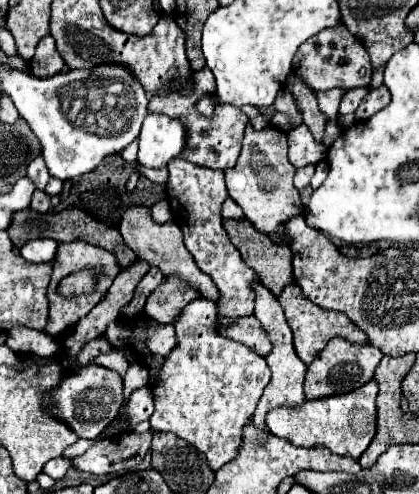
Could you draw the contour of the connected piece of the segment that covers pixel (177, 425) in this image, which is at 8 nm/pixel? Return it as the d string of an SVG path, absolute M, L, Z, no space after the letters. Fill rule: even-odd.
M201 298L185 306L181 316L175 322L177 330L177 348L165 356L165 366L159 372L157 382L151 386L155 398L155 412L151 416L151 428L155 432L173 432L185 442L193 444L199 452L207 456L211 470L219 470L223 464L231 462L241 444L243 426L253 418L253 410L263 394L263 388L271 380L271 370L263 356L255 354L249 346L237 344L231 338L225 338L215 328L217 310L215 302Z

